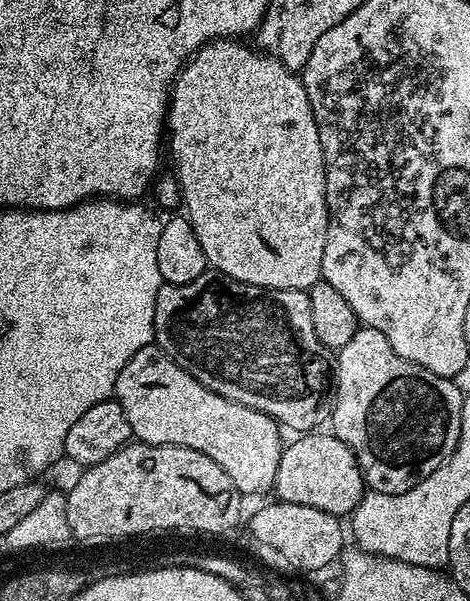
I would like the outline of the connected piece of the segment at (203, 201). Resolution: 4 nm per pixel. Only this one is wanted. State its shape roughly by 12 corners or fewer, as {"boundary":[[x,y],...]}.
{"boundary":[[236,38],[166,148],[215,271],[307,292],[328,233],[303,79]]}

